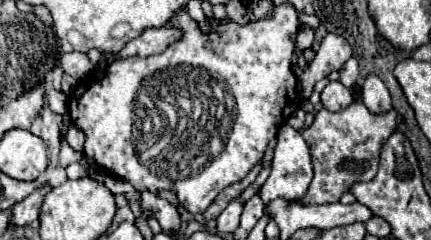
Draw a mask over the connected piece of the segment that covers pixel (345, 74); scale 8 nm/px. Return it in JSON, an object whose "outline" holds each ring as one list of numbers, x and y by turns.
{"outline":[[350,57,350,59,344,63,344,67,340,69,340,83,350,89,350,87,356,85,358,75,360,75,360,73,358,73,358,61,356,61,354,57]]}

